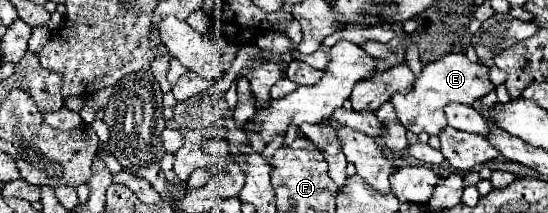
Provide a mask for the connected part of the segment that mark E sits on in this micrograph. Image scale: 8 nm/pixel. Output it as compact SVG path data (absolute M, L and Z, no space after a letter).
M452 53L446 55L440 61L426 63L416 77L414 87L408 93L394 93L390 97L396 115L400 123L412 131L412 133L422 133L426 131L428 135L438 135L440 129L446 127L446 115L444 115L444 105L450 101L466 103L470 105L476 97L484 97L492 89L492 81L488 79L488 67L482 63L470 63L464 53Z

